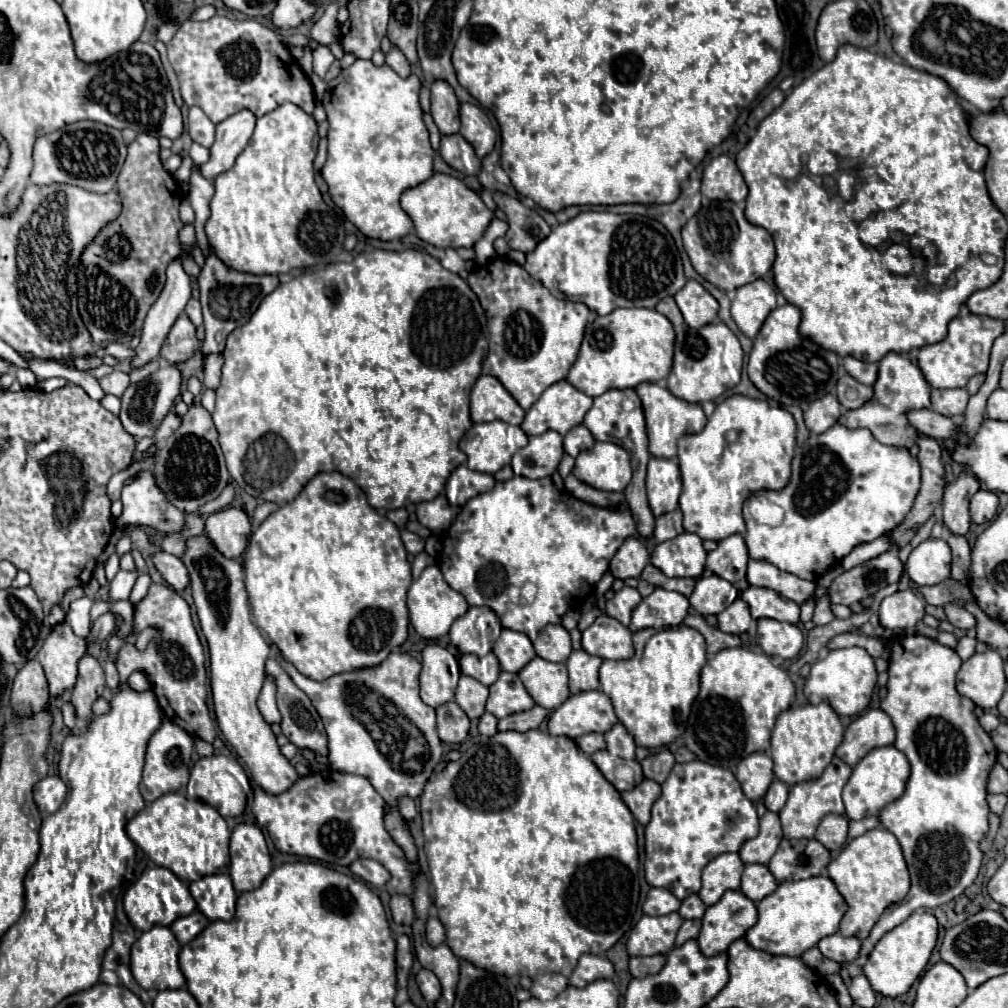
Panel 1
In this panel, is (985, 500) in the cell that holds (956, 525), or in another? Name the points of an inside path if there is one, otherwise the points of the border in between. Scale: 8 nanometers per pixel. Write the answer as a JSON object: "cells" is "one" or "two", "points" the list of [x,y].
{"cells":"two","points":[[972,524],[969,513],[970,498],[974,496],[974,494],[976,494],[976,492],[978,492],[978,490],[981,489],[982,486]]}

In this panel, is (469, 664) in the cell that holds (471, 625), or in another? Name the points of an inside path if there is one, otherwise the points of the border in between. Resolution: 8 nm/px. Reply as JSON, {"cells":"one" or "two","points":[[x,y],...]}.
{"cells":"two","points":[[458,656],[464,654],[475,654],[476,656],[482,657],[486,656],[486,654],[489,654],[491,651],[493,651]]}

